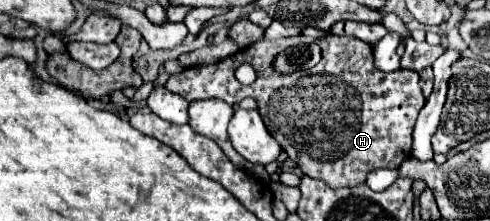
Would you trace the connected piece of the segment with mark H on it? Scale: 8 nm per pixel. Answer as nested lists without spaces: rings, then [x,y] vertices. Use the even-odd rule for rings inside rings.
[[[328,34],[316,40],[316,44],[322,48],[322,60],[308,72],[292,72],[292,74],[274,72],[272,70],[272,60],[276,54],[274,42],[260,40],[216,64],[192,66],[184,68],[180,74],[172,74],[166,82],[166,88],[174,94],[180,94],[188,102],[218,98],[234,106],[246,96],[254,98],[258,102],[258,112],[268,132],[278,140],[288,158],[294,160],[304,174],[326,182],[326,186],[330,188],[358,186],[366,180],[366,174],[374,168],[396,170],[406,158],[410,158],[414,122],[426,102],[418,84],[418,74],[412,70],[396,70],[388,74],[380,72],[374,66],[372,46],[354,36]],[[244,62],[252,64],[256,70],[256,82],[250,86],[244,86],[234,78],[234,70]]]

